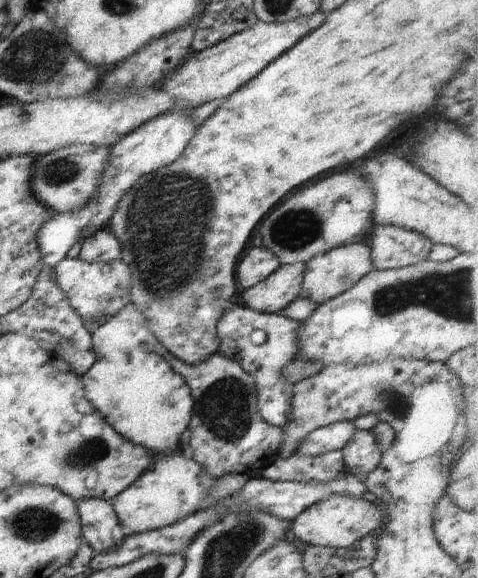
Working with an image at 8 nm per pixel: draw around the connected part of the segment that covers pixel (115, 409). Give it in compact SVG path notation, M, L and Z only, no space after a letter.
M142 351L138 355L132 355L128 363L96 363L88 373L81 376L81 380L87 400L120 435L134 444L154 451L151 466L148 466L130 487L109 501L121 525L126 527L130 534L141 534L171 526L196 513L197 507L207 498L207 493L216 480L205 472L199 463L184 457L181 451L180 435L189 426L193 408L191 389L184 378L178 375L161 355Z

